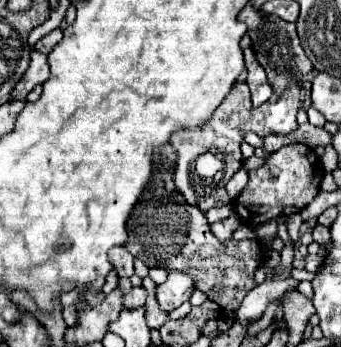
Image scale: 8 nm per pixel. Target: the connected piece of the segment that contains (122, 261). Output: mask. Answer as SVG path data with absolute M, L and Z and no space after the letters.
M116 247L110 251L110 259L114 263L114 269L120 277L130 277L134 273L134 257L124 249L124 247Z

